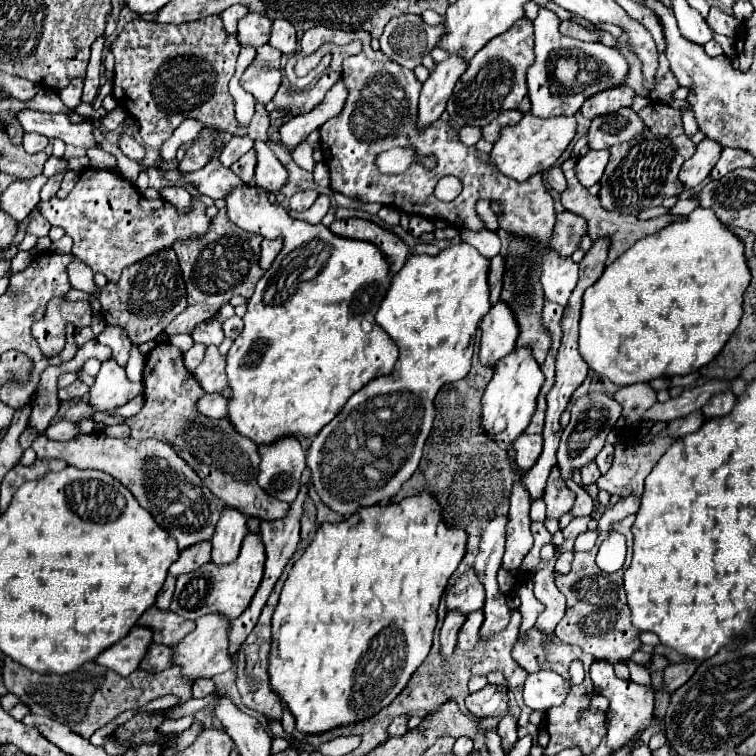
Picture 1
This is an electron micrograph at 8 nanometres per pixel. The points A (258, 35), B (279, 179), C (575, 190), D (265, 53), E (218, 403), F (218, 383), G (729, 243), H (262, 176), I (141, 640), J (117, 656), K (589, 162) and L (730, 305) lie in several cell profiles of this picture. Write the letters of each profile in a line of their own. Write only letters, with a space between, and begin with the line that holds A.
A
B H
C
D
E
F
G L
I J
K

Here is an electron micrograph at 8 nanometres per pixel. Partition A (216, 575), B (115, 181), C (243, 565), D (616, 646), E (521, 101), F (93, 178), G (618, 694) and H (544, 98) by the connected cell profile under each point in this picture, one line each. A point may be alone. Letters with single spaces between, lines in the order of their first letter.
A C
B F
D
E
G
H

